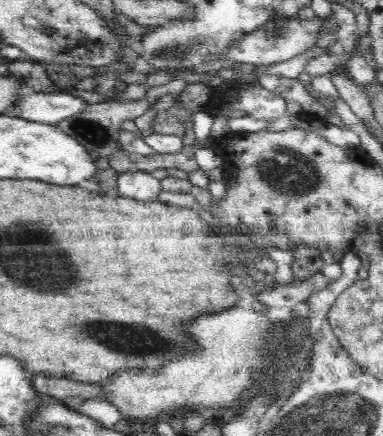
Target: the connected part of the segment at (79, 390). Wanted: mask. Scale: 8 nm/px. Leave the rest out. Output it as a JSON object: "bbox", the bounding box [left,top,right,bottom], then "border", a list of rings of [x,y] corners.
{"bbox":[31,372,103,400],"border":[[[41,372],[33,373],[31,385],[39,393],[47,394],[63,400],[69,396],[77,396],[83,399],[98,398],[103,396],[103,390],[97,384],[83,384],[83,382],[75,382],[65,377],[53,377],[41,374]]]}

